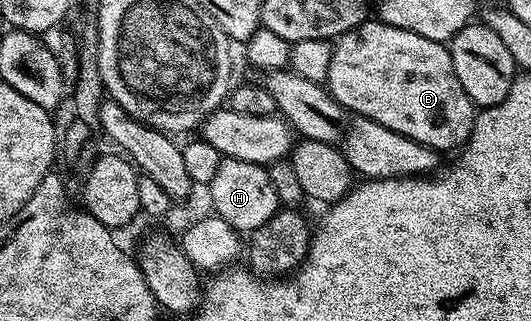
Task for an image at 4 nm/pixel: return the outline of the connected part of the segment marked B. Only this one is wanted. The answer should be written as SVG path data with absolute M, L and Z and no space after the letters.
M377 18L365 19L333 41L332 66L328 66L326 79L328 91L347 113L380 122L380 126L388 126L388 130L396 130L396 134L404 134L435 150L461 149L470 139L476 105L464 94L456 70L452 70L449 47L437 44L430 36L421 36L420 32L397 28Z

